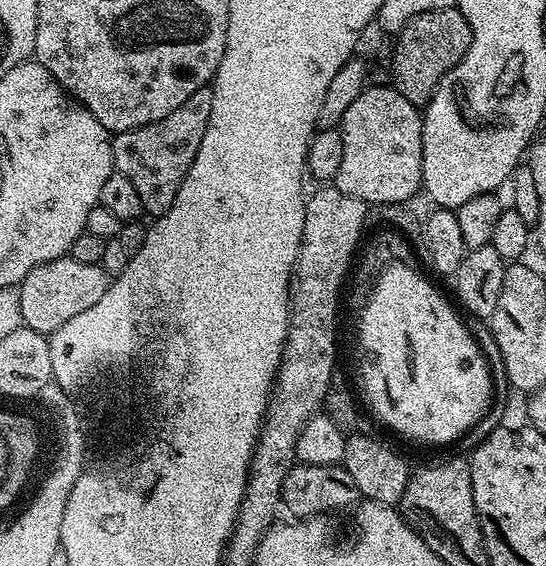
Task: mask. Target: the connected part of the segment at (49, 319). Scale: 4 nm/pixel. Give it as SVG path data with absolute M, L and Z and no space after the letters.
M69 257L37 265L17 287L23 326L44 333L55 331L65 325L69 317L77 317L77 313L97 305L97 300L105 294L108 282L109 276L102 266L81 265L81 261L73 261Z

